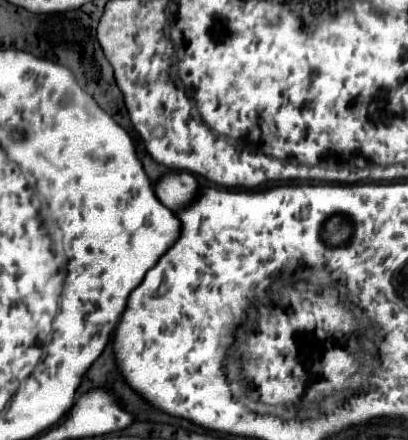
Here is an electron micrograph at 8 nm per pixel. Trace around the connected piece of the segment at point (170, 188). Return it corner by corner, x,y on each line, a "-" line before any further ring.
177,172
177,174
165,174
157,186
155,192
159,200
171,210
179,212
187,208
187,204
193,204
199,196
199,182
189,172

